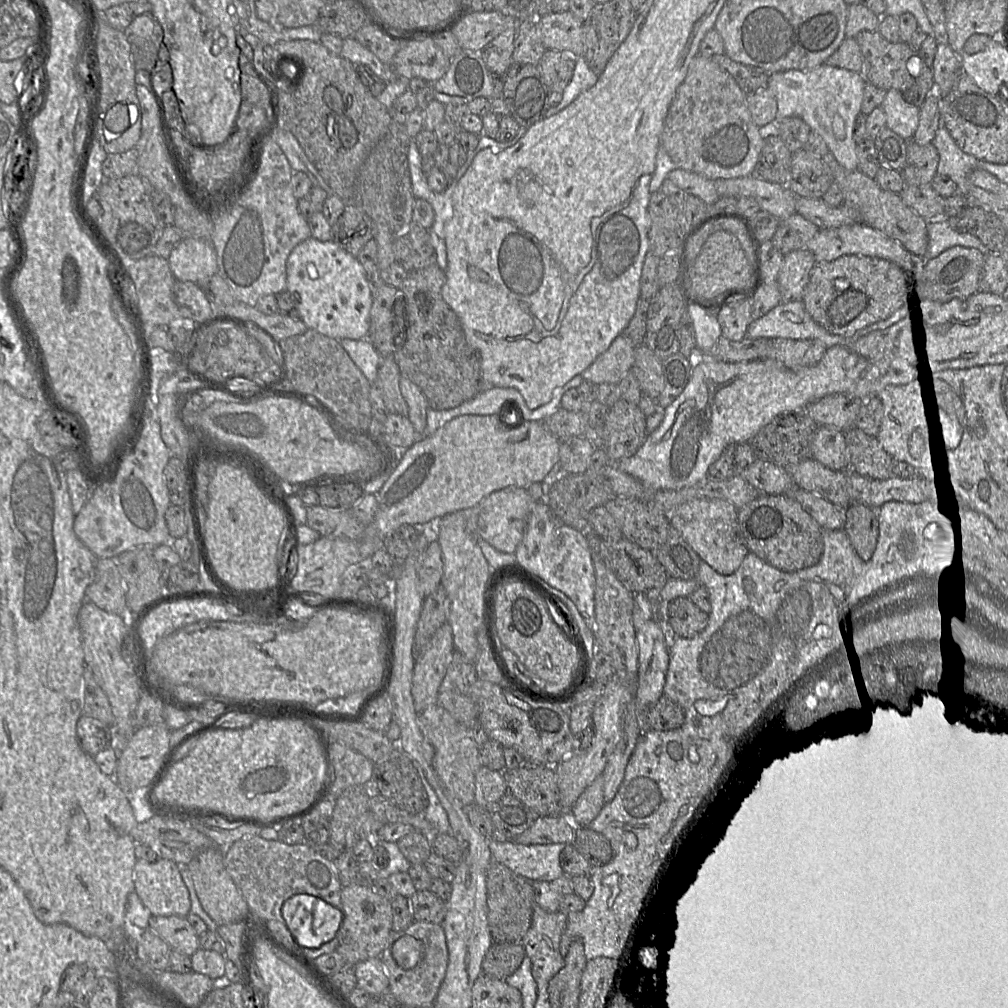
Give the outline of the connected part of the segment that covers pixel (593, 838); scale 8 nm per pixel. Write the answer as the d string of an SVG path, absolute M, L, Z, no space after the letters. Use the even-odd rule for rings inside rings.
M575 827L572 844L590 863L591 867L599 867L614 857L610 842L601 834L589 827Z

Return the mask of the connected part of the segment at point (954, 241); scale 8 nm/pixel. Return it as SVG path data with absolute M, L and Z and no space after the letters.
M939 218L928 223L928 247L925 259L938 257L942 252L954 246L984 250L979 238L972 234L955 230L947 218Z

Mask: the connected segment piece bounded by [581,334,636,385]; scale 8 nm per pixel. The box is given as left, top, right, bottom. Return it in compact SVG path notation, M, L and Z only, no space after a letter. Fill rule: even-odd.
M623 334L618 335L609 348L582 372L583 380L596 385L618 384L632 369L635 348Z

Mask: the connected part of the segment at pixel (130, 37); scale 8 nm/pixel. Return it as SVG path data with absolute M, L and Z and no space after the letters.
M143 13L133 18L123 30L131 47L135 70L152 72L159 58L163 43L163 30L152 13Z

